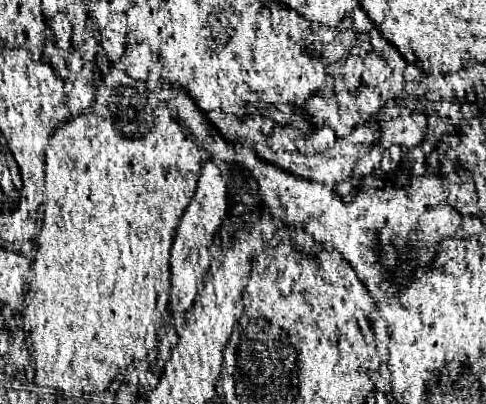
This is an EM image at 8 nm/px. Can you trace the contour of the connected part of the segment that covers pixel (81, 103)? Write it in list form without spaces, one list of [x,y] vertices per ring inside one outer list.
[[[84,66],[72,82],[72,88],[66,96],[66,104],[70,108],[72,114],[80,114],[82,110],[88,108],[88,104],[92,104],[92,96],[94,96],[94,82],[92,82],[92,74],[90,70]]]

